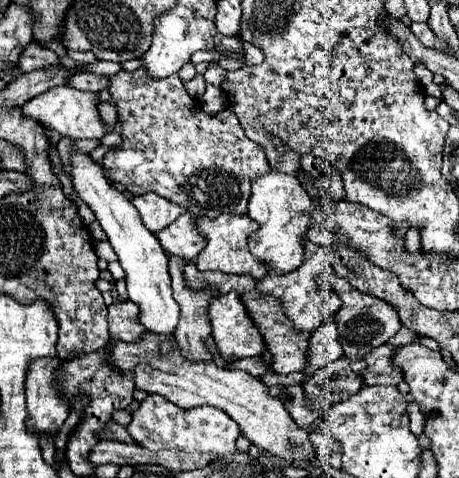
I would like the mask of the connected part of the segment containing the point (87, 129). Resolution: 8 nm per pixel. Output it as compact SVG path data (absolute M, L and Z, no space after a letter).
M59 85L55 89L49 89L37 97L33 97L31 101L27 101L27 105L23 105L23 115L29 119L35 119L37 123L49 127L51 131L59 133L61 137L67 139L101 139L107 133L107 127L101 123L101 117L97 113L97 103L99 97L95 93L85 93L85 91L77 91L69 85Z

